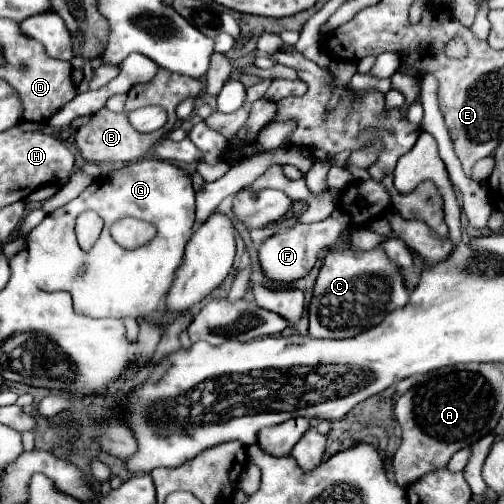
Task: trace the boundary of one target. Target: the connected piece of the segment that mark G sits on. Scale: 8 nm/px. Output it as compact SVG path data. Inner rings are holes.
M142 160L112 172L104 180L94 180L78 198L54 210L32 228L26 238L30 272L40 290L70 292L76 312L86 312L92 318L142 318L162 304L184 256L192 226L194 188L190 178L176 164ZM86 210L94 210L104 220L104 230L88 252L80 248L74 232L76 218ZM126 216L154 224L158 230L156 238L134 250L118 246L110 236L110 226Z

